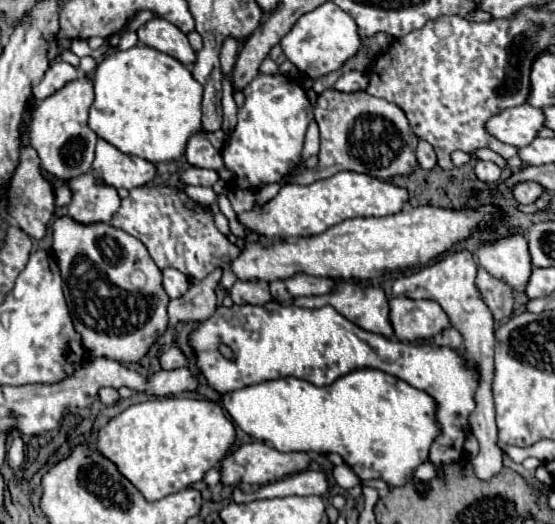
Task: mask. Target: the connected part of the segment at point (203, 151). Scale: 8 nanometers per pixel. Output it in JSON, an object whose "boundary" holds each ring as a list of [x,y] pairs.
{"boundary":[[[197,134],[187,144],[187,162],[195,168],[213,168],[219,172],[219,176],[227,182],[233,180],[233,174],[221,164],[221,152],[209,144],[209,140],[203,134]]]}

